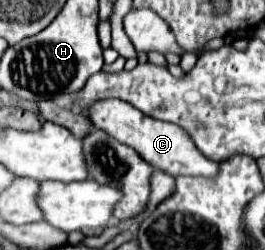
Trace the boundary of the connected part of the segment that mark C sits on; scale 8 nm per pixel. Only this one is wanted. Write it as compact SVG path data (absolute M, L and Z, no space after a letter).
M103 99L95 103L87 115L93 119L93 125L97 129L105 131L119 143L125 143L127 147L135 149L149 165L153 165L163 173L169 173L173 177L189 175L189 177L209 177L209 179L219 175L219 163L207 159L201 151L197 151L195 143L189 139L189 135L185 135L185 131L181 131L181 127L153 119L135 109L133 105L123 103L121 99Z

